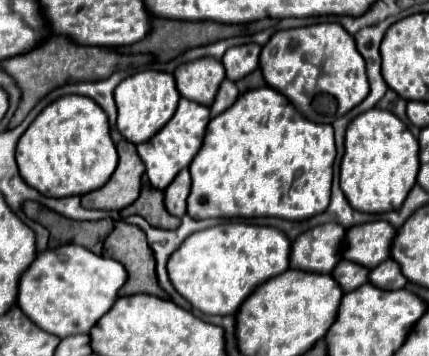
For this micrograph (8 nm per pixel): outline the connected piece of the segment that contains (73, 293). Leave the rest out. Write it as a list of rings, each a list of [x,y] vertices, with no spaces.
[[[66,244],[56,250],[38,254],[38,258],[20,278],[16,304],[48,334],[54,334],[58,338],[90,334],[92,326],[116,302],[120,288],[126,284],[126,278],[126,268],[120,262],[96,256],[82,246]]]

